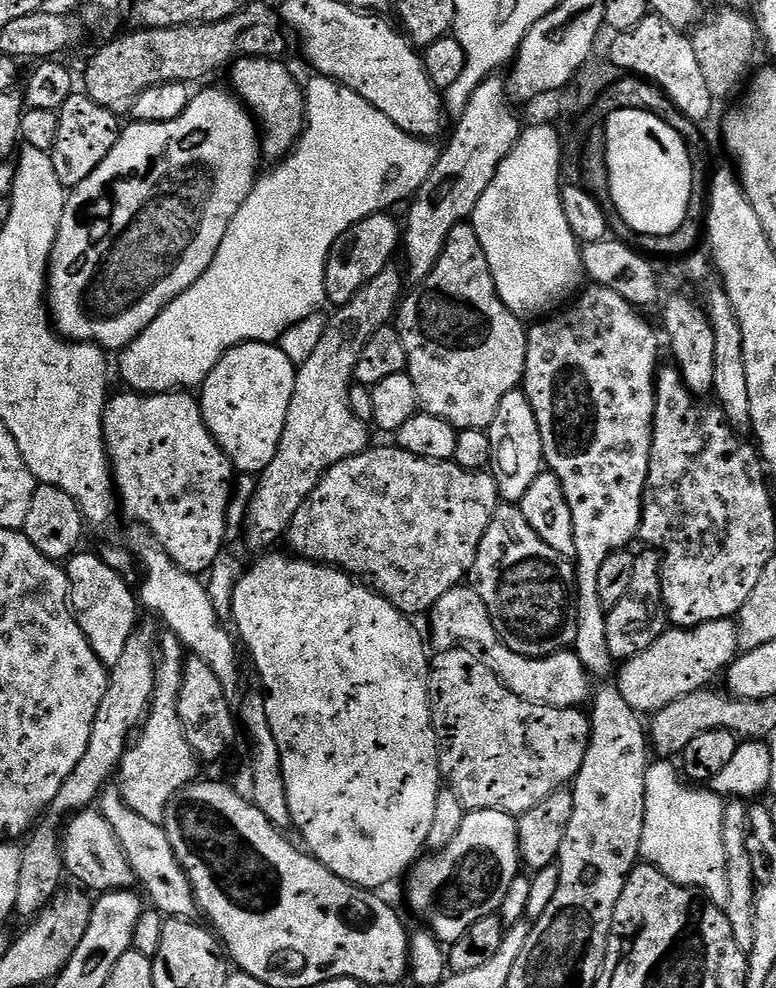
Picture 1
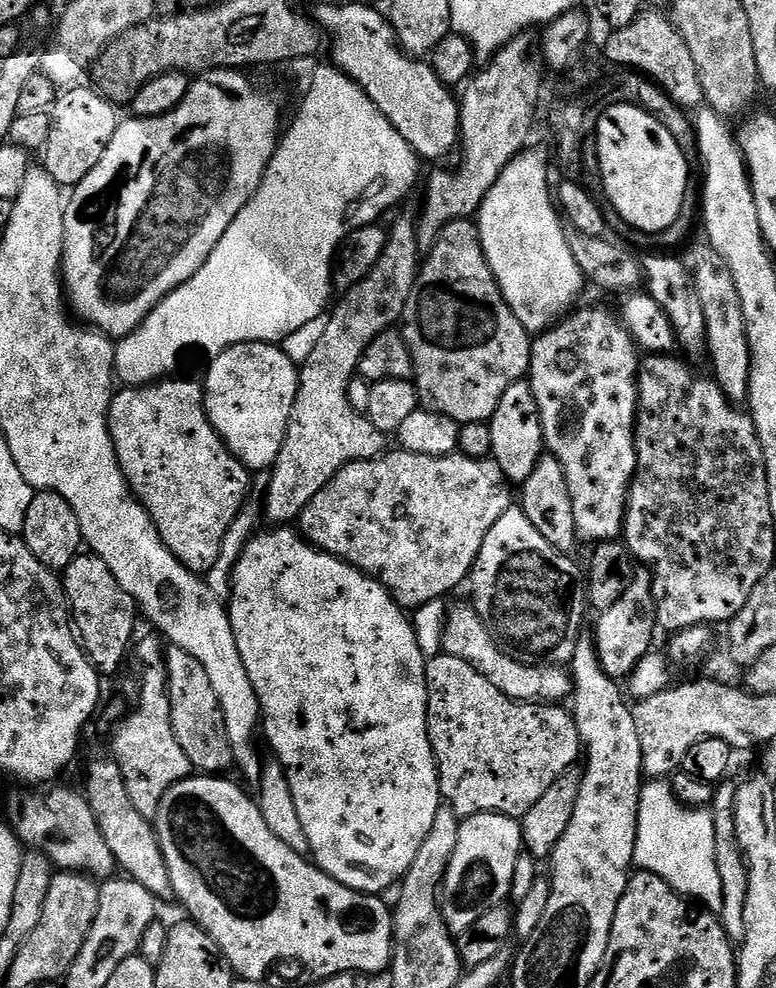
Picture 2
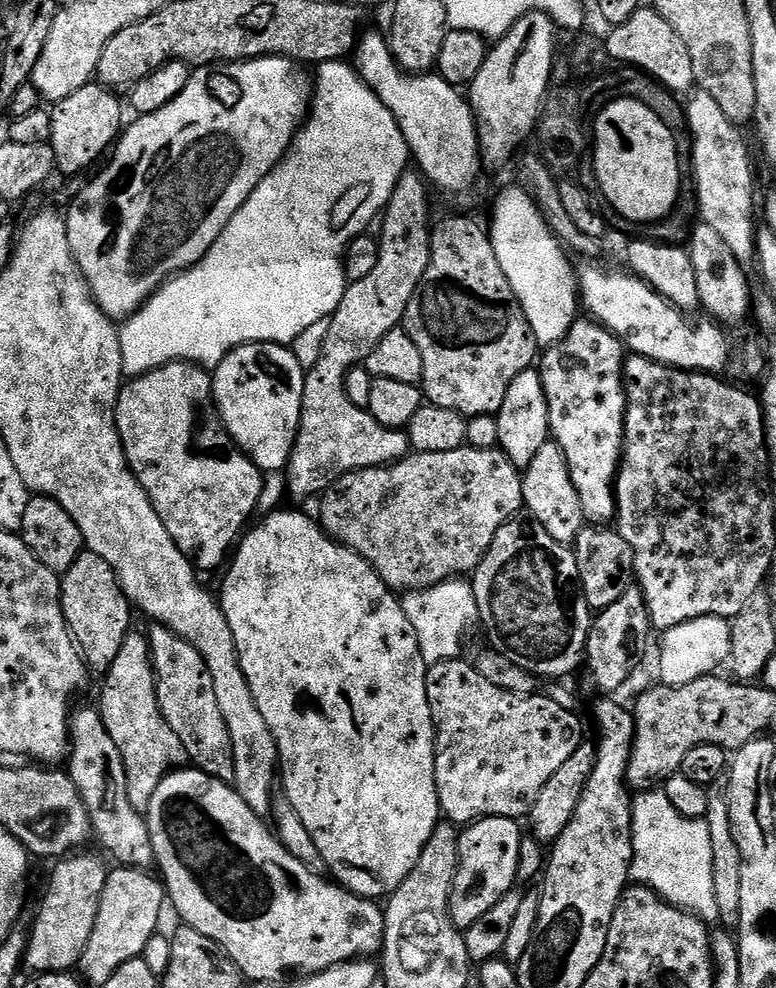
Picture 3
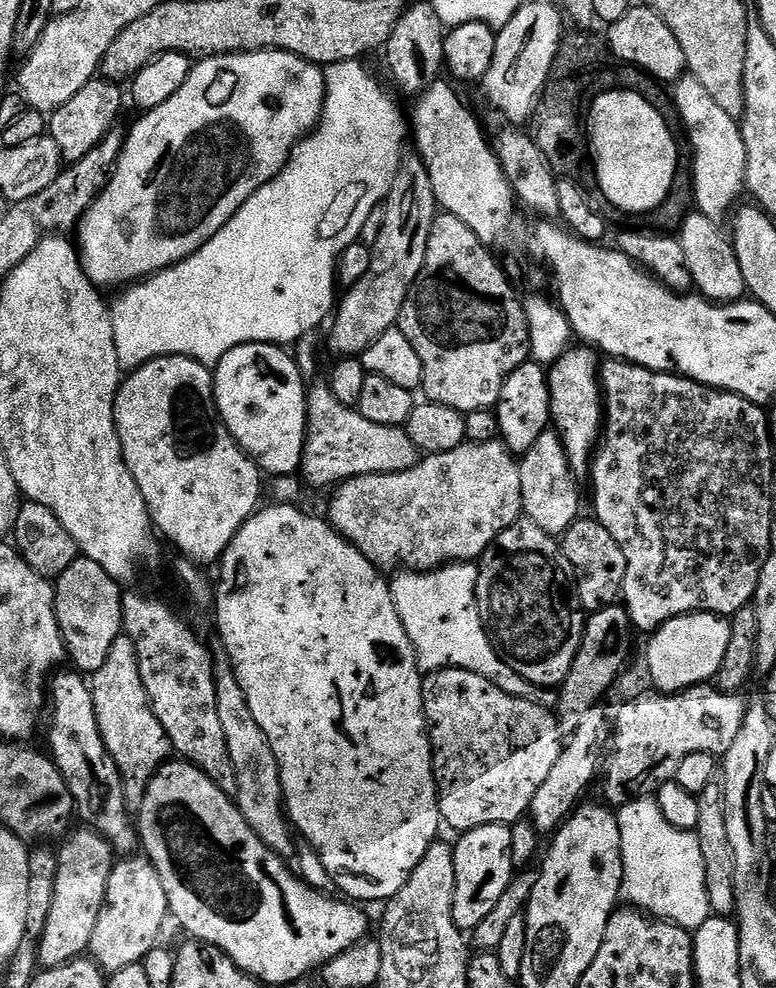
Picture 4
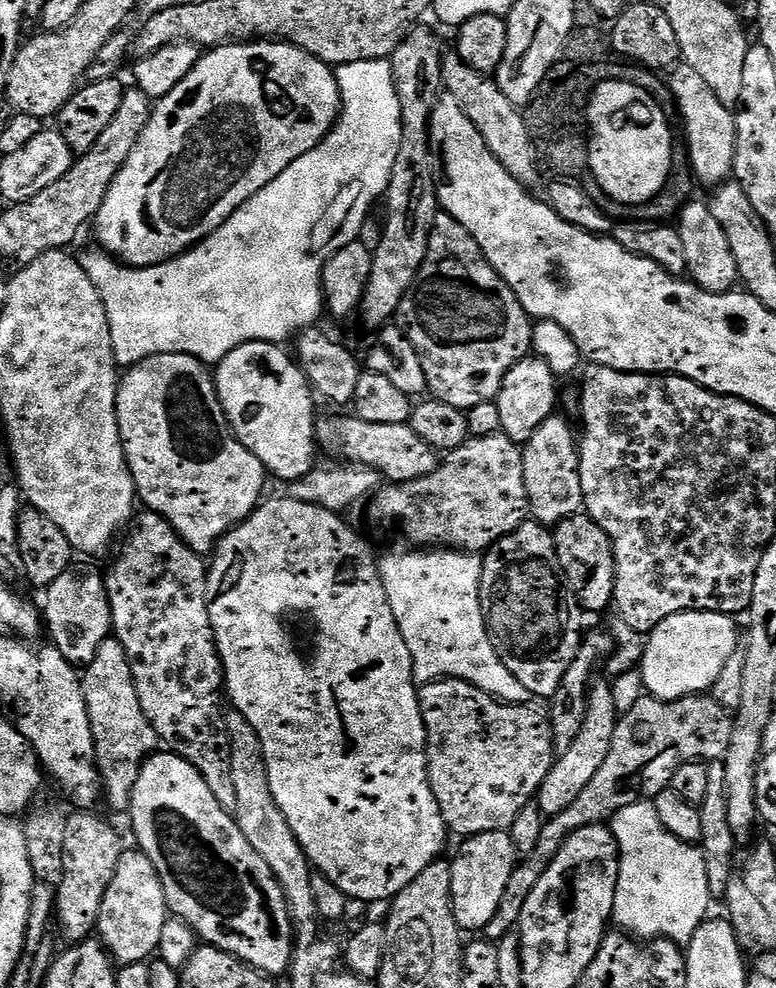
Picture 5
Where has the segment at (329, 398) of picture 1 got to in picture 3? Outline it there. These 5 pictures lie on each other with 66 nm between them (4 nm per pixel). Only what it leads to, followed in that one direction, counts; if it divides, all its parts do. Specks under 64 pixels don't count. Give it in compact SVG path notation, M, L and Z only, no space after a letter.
M406 170L402 178L398 178L398 186L394 186L394 194L390 194L390 202L382 213L384 225L380 228L380 236L378 235L378 262L375 263L374 270L366 274L366 278L353 280L345 287L342 302L338 302L338 310L334 310L323 329L324 341L320 344L316 365L309 367L304 377L300 425L286 469L286 492L291 499L292 496L296 500L308 500L316 495L319 497L328 491L334 481L346 474L395 464L409 455L407 431L382 426L367 410L354 406L344 390L344 380L348 377L349 370L363 365L370 350L374 350L374 346L378 346L378 342L382 342L390 330L403 325L406 306L410 306L410 298L414 298L414 290L418 290L418 282L422 282L426 266L430 266L432 228L428 224L428 192L430 193L429 185L419 171Z

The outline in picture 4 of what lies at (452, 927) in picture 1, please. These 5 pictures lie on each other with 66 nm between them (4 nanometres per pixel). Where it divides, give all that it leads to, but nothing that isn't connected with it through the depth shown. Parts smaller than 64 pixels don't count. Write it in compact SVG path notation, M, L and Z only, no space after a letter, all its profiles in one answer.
M507 824L478 826L463 833L460 841L455 841L454 870L456 871L456 889L454 890L454 922L462 930L471 930L494 910L498 898L506 894L514 875L512 867L511 827Z

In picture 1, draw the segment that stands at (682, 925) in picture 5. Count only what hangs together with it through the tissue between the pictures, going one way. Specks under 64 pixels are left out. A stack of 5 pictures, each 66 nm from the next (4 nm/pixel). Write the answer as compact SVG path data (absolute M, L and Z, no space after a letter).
M649 763L640 855L675 884L699 890L713 904L724 906L730 898L728 855L724 845L725 801L704 788L707 787L685 782L675 763Z

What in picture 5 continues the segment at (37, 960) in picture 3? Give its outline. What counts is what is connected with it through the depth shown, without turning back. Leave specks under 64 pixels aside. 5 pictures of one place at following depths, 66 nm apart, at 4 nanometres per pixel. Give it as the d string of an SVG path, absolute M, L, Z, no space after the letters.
M76 810L71 813L66 822L66 838L62 854L62 886L58 886L56 895L55 923L60 923L60 932L68 942L87 940L96 932L98 914L102 910L102 898L106 898L106 890L110 886L110 878L114 878L114 870L118 870L120 855L126 850L120 845L120 836L92 810Z

